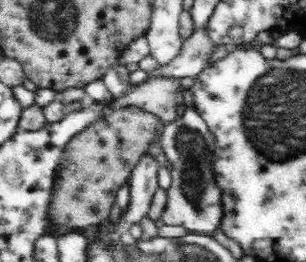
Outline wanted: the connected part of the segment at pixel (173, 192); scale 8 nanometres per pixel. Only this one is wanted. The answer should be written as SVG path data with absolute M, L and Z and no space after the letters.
M187 109L181 117L175 118L161 130L159 138L159 148L163 149L163 153L169 159L168 163L173 165L171 186L167 190L168 202L165 212L158 224L165 226L181 226L188 229L189 233L211 234L215 229L220 227L222 218L224 217L224 209L221 203L221 190L216 184L215 171L212 164L215 163L215 137L211 130L207 128L206 122L195 113L195 109Z

